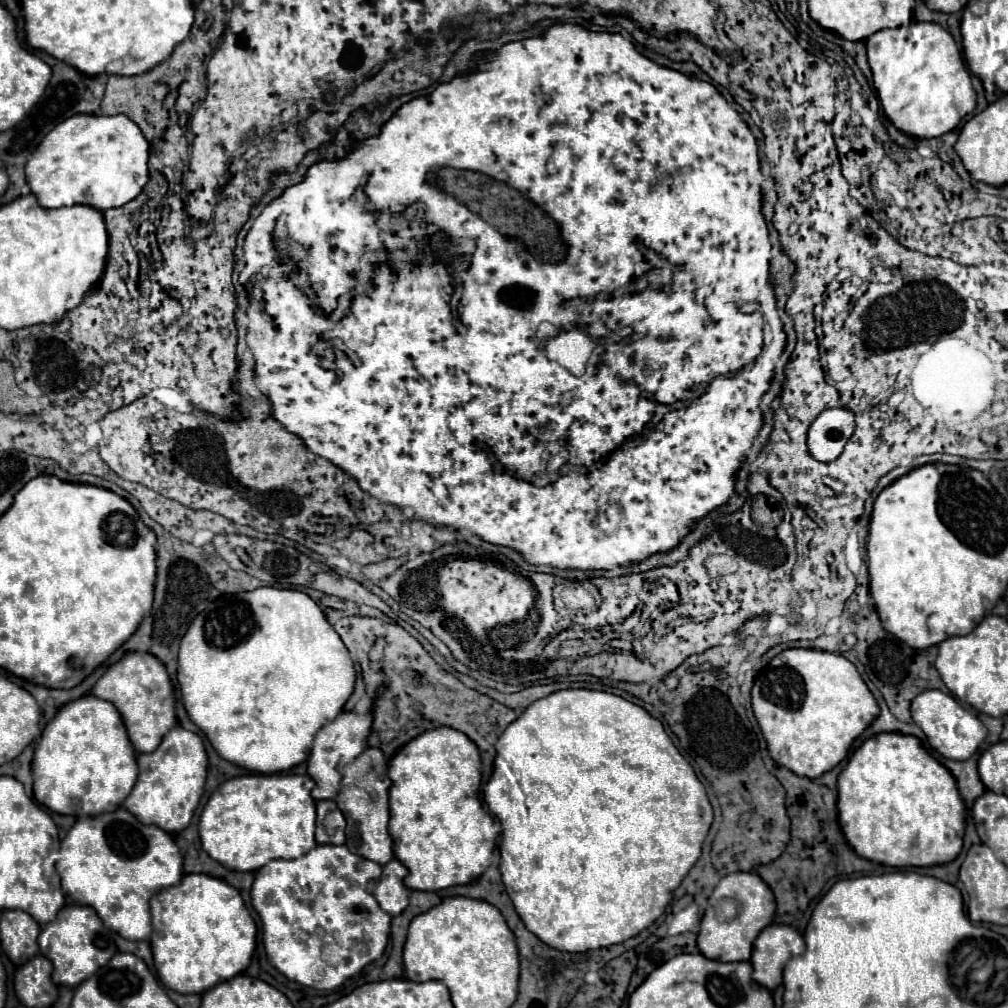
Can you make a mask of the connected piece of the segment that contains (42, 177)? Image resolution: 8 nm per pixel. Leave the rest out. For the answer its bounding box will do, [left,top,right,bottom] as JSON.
[27,115,149,211]

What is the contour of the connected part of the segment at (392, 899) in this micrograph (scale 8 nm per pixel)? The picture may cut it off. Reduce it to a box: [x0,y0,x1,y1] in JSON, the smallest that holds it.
[375,859,409,915]

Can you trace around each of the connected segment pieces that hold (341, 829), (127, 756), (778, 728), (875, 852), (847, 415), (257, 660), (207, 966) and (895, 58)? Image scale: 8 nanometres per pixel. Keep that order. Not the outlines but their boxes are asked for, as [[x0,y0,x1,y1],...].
[[315,801,345,845],[33,695,135,817],[751,649,879,779],[837,735,965,867],[807,407,855,463],[177,587,355,773],[149,873,257,995],[867,23,977,139]]

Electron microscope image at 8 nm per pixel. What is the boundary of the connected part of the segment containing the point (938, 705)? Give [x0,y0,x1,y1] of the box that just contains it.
[911,689,987,761]

